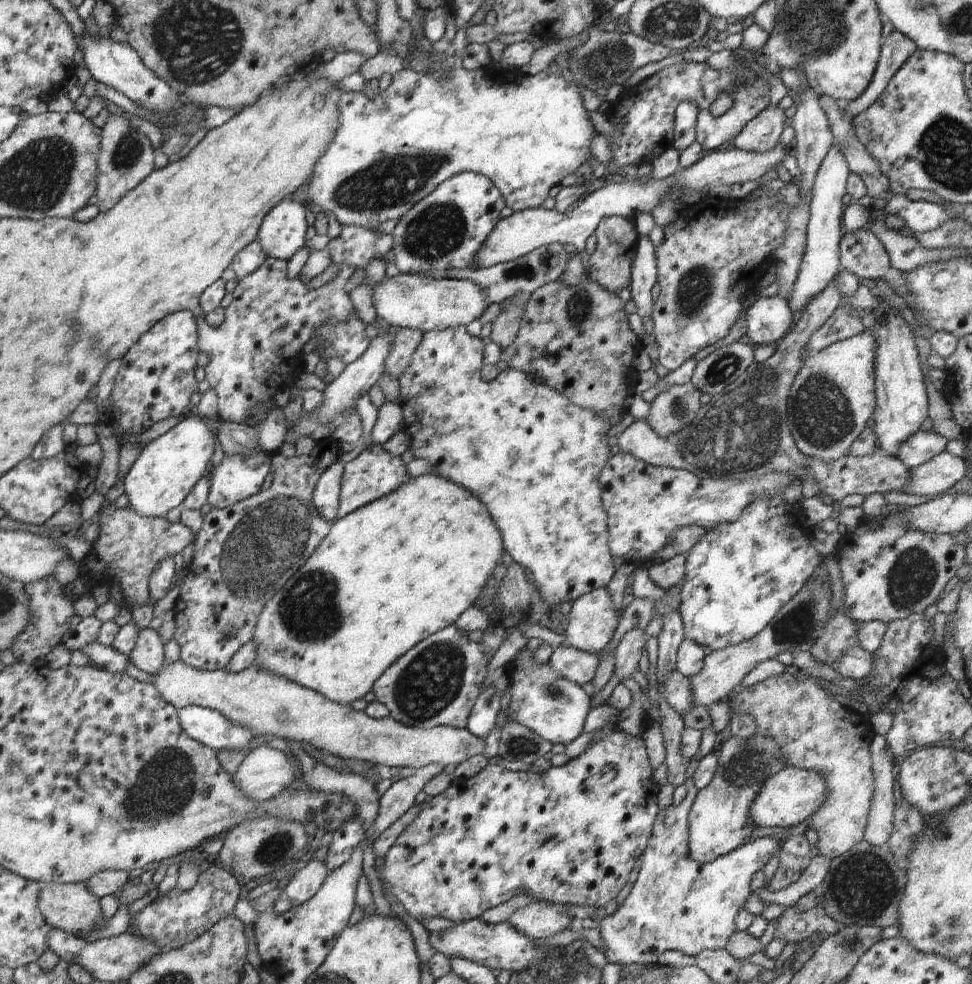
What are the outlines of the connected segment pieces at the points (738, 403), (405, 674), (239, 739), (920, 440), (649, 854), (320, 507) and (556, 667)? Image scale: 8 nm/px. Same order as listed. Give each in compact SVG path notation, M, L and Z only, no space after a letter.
M834 281L817 294L800 312L790 330L776 344L774 354L761 363L752 363L748 370L741 374L736 381L729 384L720 394L711 396L708 402L703 401L694 422L688 424L681 431L670 435L668 438L658 436L651 426L644 420L634 421L626 430L619 434L617 444L620 451L632 453L642 462L657 467L672 467L684 469L701 479L730 479L750 480L766 476L770 473L784 473L797 477L803 486L804 499L812 496L822 496L816 479L813 479L809 471L809 458L802 454L795 445L789 427L788 397L795 376L802 368L803 354L807 354L807 342L811 334L814 334L840 307L841 294L838 292Z
M455 624L447 626L418 642L378 678L373 686L375 701L386 706L390 717L409 727L431 729L446 725L455 729L466 729L468 717L480 694L480 686L486 678L486 670L492 657L481 642L468 639L467 633Z
M188 705L177 709L178 722L182 730L192 740L201 742L216 752L218 750L248 750L249 742L254 738L250 729L232 724L219 712Z
M918 430L900 444L895 456L913 469L944 451L947 441L934 430Z
M692 779L686 780L687 795L681 804L670 805L660 809L652 825L652 832L647 847L642 853L642 865L630 893L614 913L606 915L600 922L602 947L598 950L607 961L620 965L640 963L658 964L658 958L666 950L680 950L688 956L696 956L703 950L724 949L728 938L737 930L735 918L748 896L752 874L764 870L764 866L778 848L781 839L769 837L757 838L743 844L736 850L717 858L711 863L697 863L688 853L686 847L689 814L696 793Z
M344 463L331 464L315 484L313 505L324 520L334 521L337 518L343 468Z
M562 645L553 650L548 664L558 676L582 687L594 678L598 668L598 654L590 654Z

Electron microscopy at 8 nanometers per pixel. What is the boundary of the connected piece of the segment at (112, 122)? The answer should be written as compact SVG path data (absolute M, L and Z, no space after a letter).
M110 114L101 128L100 152L97 159L97 187L95 190L100 213L116 206L127 192L134 190L155 168L155 149L140 131L133 129L124 117Z

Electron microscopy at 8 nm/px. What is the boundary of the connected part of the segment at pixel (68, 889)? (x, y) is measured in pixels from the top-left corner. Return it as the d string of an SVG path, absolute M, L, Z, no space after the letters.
M38 882L38 906L46 922L54 928L65 933L84 938L90 934L92 928L104 928L107 920L102 915L102 907L97 896L94 896L84 883L42 883Z

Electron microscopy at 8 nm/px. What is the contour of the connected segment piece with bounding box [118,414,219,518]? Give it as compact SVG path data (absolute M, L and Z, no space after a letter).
M200 414L188 416L143 448L118 489L127 494L130 507L142 516L154 518L165 517L169 510L180 506L181 502L190 494L194 485L202 477L208 476L207 474L211 469L210 458L214 454L216 440L219 440L217 434L214 434L210 429L211 423L210 419L202 417Z

